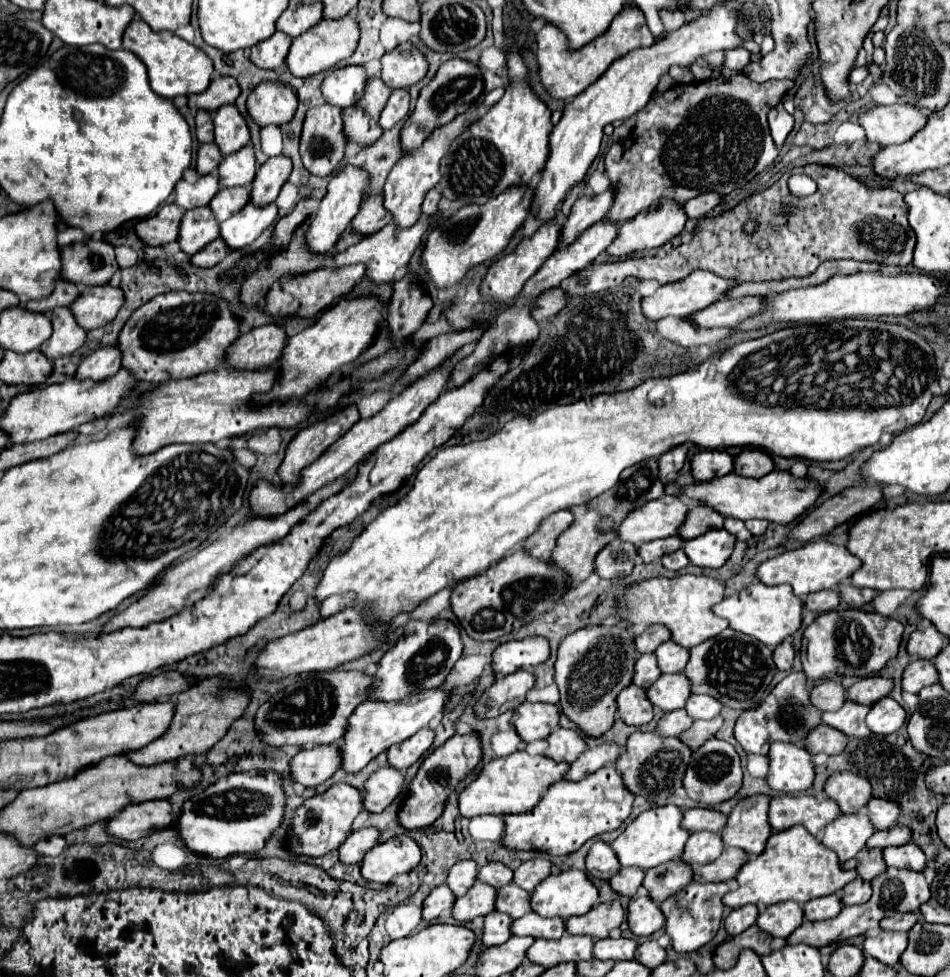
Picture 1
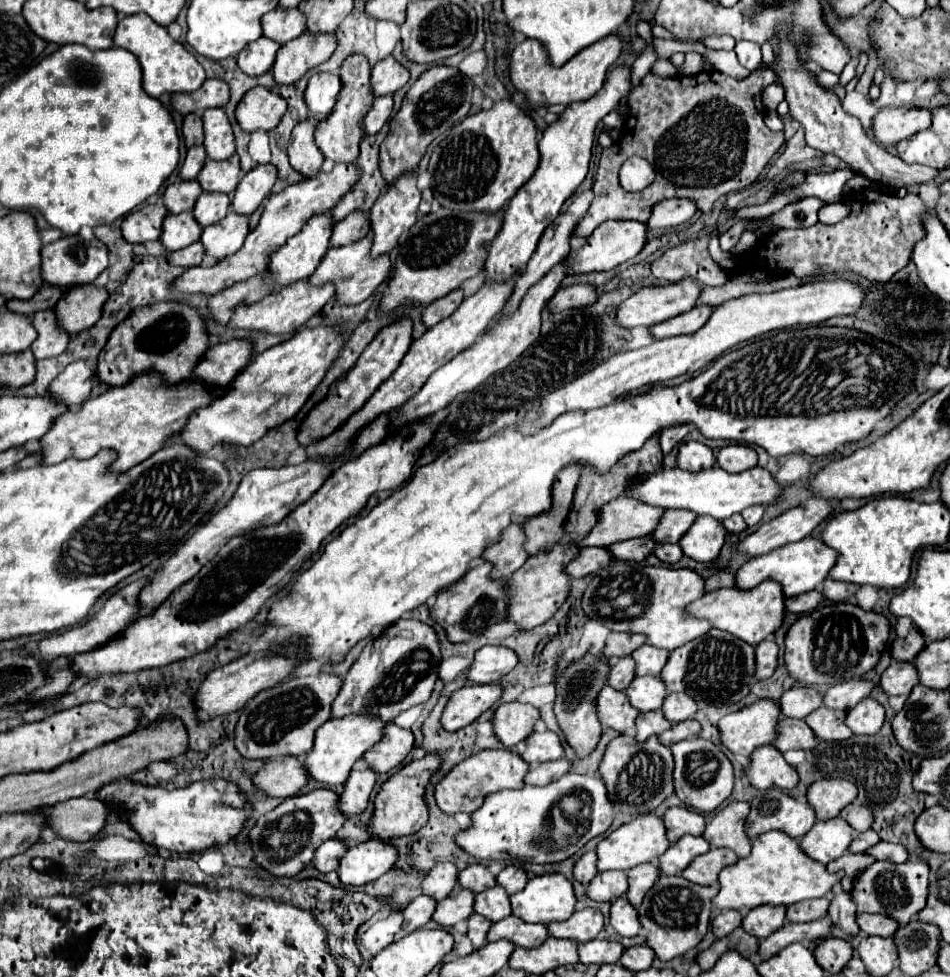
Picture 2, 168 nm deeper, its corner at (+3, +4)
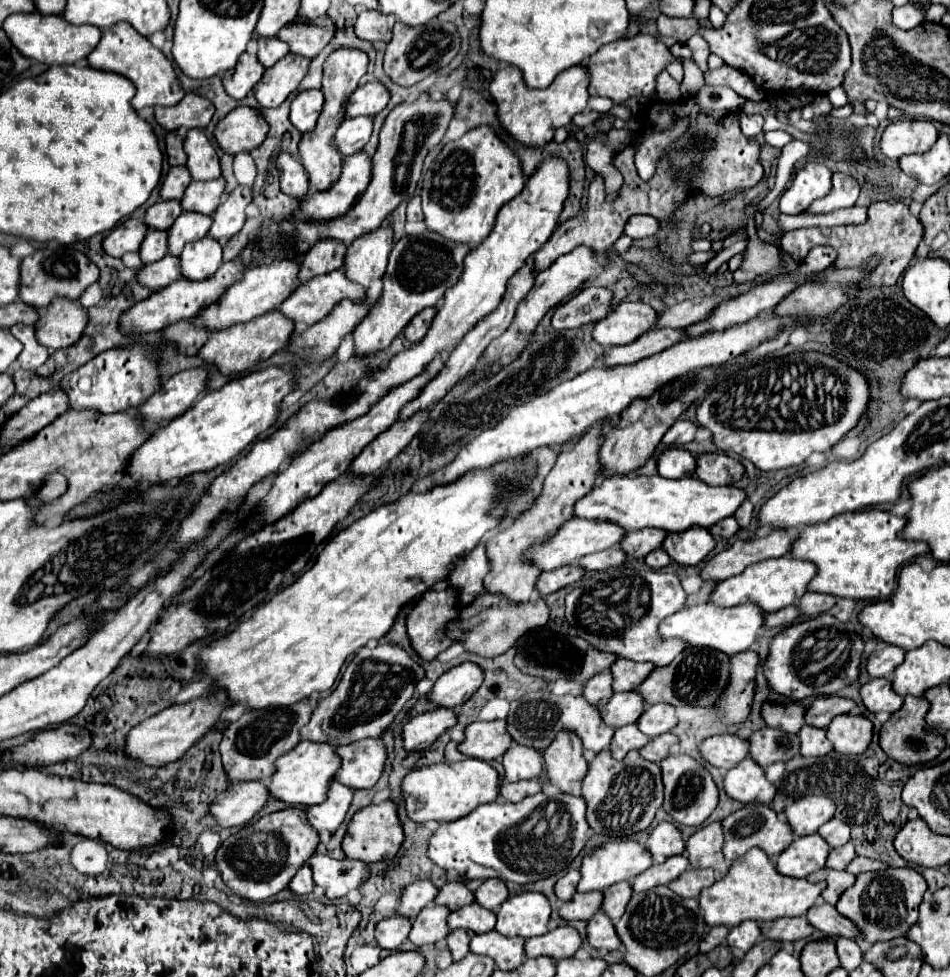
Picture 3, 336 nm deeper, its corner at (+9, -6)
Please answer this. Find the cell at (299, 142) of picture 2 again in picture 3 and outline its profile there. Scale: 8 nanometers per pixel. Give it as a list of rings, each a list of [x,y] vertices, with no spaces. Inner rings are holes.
[[[283,153],[277,159],[277,169],[279,169],[281,191],[285,195],[295,197],[295,199],[301,201],[307,195],[307,189],[309,189],[309,179],[307,179],[307,173],[305,173],[303,165],[297,159]]]

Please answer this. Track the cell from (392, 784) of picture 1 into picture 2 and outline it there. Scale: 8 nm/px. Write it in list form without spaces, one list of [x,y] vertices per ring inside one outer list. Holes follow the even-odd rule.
[[[369,767],[353,769],[339,801],[339,809],[343,811],[343,815],[351,817],[351,815],[363,813],[369,805],[369,795],[375,783],[377,783],[377,773],[373,769]]]

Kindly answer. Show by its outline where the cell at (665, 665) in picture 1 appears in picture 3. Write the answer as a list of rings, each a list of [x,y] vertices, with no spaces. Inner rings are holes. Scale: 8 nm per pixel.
[[[615,659],[611,665],[613,673],[613,691],[635,691],[645,677],[653,671],[653,665],[649,663],[635,663],[625,659]]]

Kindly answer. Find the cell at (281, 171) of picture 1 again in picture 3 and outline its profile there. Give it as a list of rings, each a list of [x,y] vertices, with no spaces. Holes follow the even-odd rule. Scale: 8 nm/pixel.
[[[237,187],[211,215],[213,225],[209,235],[217,241],[233,237],[245,223],[245,207],[251,203],[251,187]]]

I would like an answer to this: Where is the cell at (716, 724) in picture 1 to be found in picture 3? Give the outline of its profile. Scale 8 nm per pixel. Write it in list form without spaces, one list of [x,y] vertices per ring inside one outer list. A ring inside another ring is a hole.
[[[663,733],[655,739],[651,739],[643,749],[639,749],[641,757],[647,759],[647,761],[653,761],[653,763],[659,763],[661,759],[665,759],[669,755],[669,747],[675,745],[679,739],[673,735],[673,733]]]

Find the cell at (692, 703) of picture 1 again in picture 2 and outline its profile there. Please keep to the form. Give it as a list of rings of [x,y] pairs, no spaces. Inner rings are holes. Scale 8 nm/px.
[[[669,693],[661,709],[663,709],[663,715],[667,715],[667,719],[673,719],[673,723],[679,723],[685,719],[691,719],[697,713],[697,701],[685,693]]]

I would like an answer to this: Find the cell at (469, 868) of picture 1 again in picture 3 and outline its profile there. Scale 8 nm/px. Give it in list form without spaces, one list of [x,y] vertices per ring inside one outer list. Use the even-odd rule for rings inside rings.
[[[415,881],[407,885],[401,891],[401,903],[397,907],[397,915],[407,919],[417,917],[417,913],[435,899],[435,895],[437,895],[437,889],[429,885],[429,881]]]

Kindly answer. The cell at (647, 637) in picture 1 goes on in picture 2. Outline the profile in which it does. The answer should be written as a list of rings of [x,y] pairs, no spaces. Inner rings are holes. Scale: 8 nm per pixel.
[[[611,633],[605,643],[603,655],[605,655],[605,659],[627,657],[643,643],[647,643],[647,637],[641,633]]]

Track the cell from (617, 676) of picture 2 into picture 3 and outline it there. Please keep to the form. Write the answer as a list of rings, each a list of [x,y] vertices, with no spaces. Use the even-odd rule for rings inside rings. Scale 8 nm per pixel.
[[[601,671],[597,673],[595,677],[591,677],[585,685],[583,685],[583,691],[581,695],[597,709],[601,709],[609,697],[613,695],[613,689],[611,689],[611,673],[609,671]]]

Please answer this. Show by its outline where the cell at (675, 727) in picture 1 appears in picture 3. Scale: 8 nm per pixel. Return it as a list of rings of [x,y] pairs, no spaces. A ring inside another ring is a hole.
[[[625,725],[625,727],[619,727],[611,739],[611,745],[609,745],[609,751],[613,755],[613,759],[621,761],[631,749],[641,749],[649,743],[649,737],[645,737],[645,733],[641,733],[637,729],[637,725]]]

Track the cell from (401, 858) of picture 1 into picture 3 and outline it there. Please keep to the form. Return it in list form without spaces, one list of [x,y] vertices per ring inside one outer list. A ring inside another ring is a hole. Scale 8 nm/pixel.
[[[313,853],[307,865],[313,871],[313,883],[321,887],[329,899],[343,897],[351,889],[357,889],[361,881],[365,881],[365,873],[369,873],[363,861],[353,859],[337,861],[321,853]]]

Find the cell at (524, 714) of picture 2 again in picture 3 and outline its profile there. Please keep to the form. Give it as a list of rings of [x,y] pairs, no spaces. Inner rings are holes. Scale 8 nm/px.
[[[475,721],[467,725],[465,739],[459,743],[459,751],[467,757],[493,761],[501,759],[511,741],[505,733],[505,721]]]

